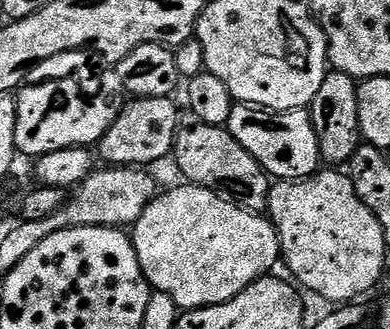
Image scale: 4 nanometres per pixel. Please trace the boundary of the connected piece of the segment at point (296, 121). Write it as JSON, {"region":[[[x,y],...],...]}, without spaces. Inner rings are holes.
{"region":[[[233,104],[227,130],[242,143],[250,155],[267,171],[269,178],[282,181],[304,181],[321,168],[322,158],[318,135],[314,131],[312,114],[308,109],[272,112],[251,105]]]}

